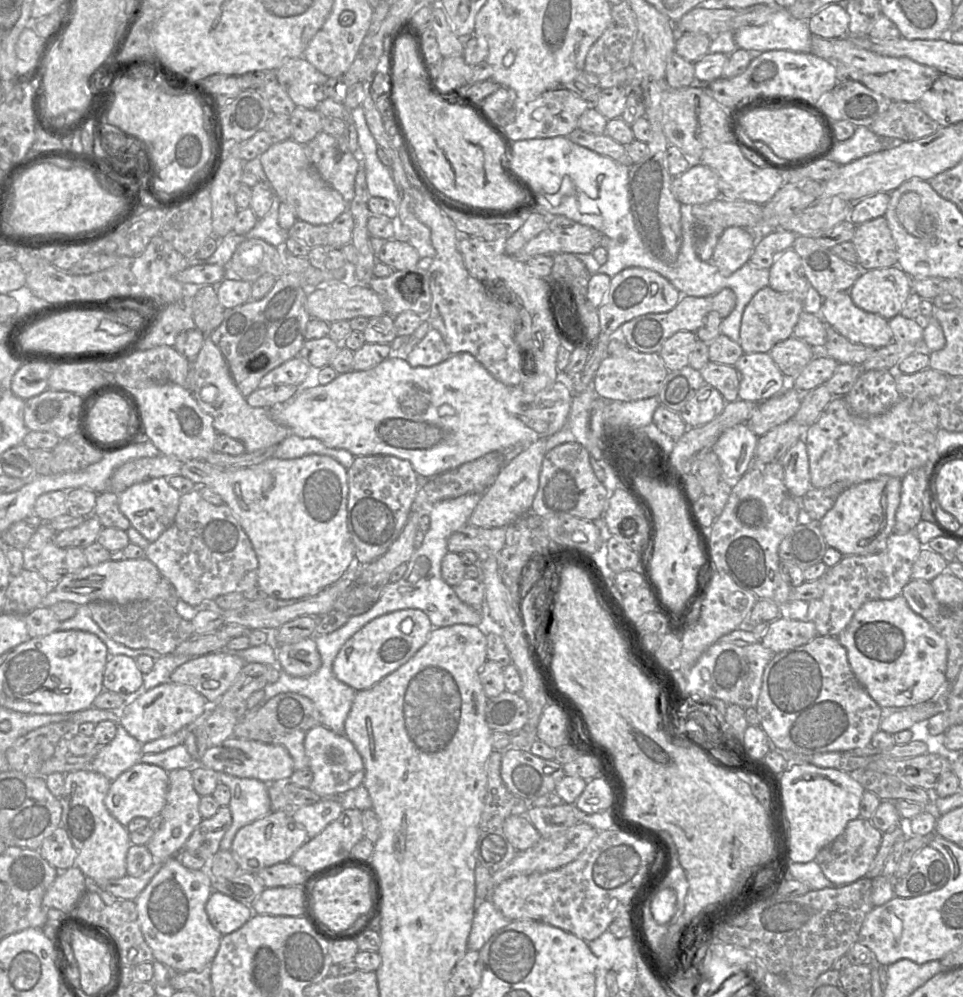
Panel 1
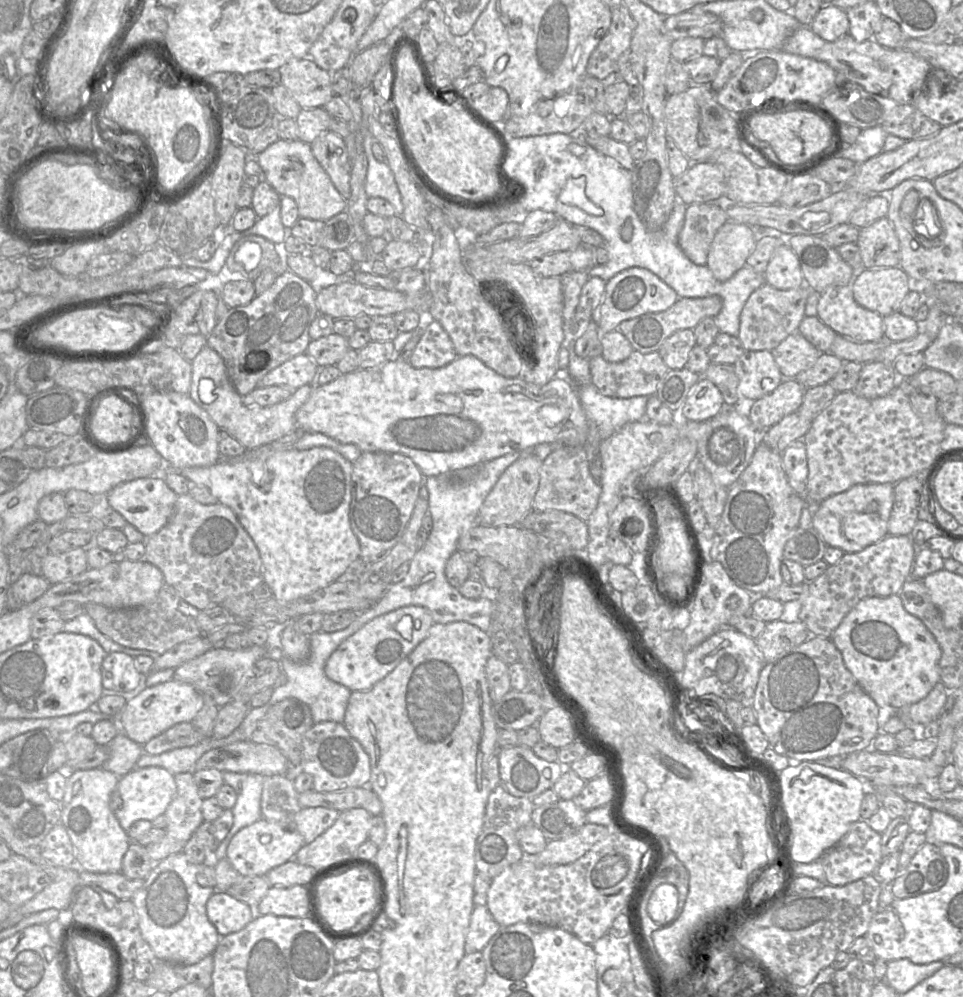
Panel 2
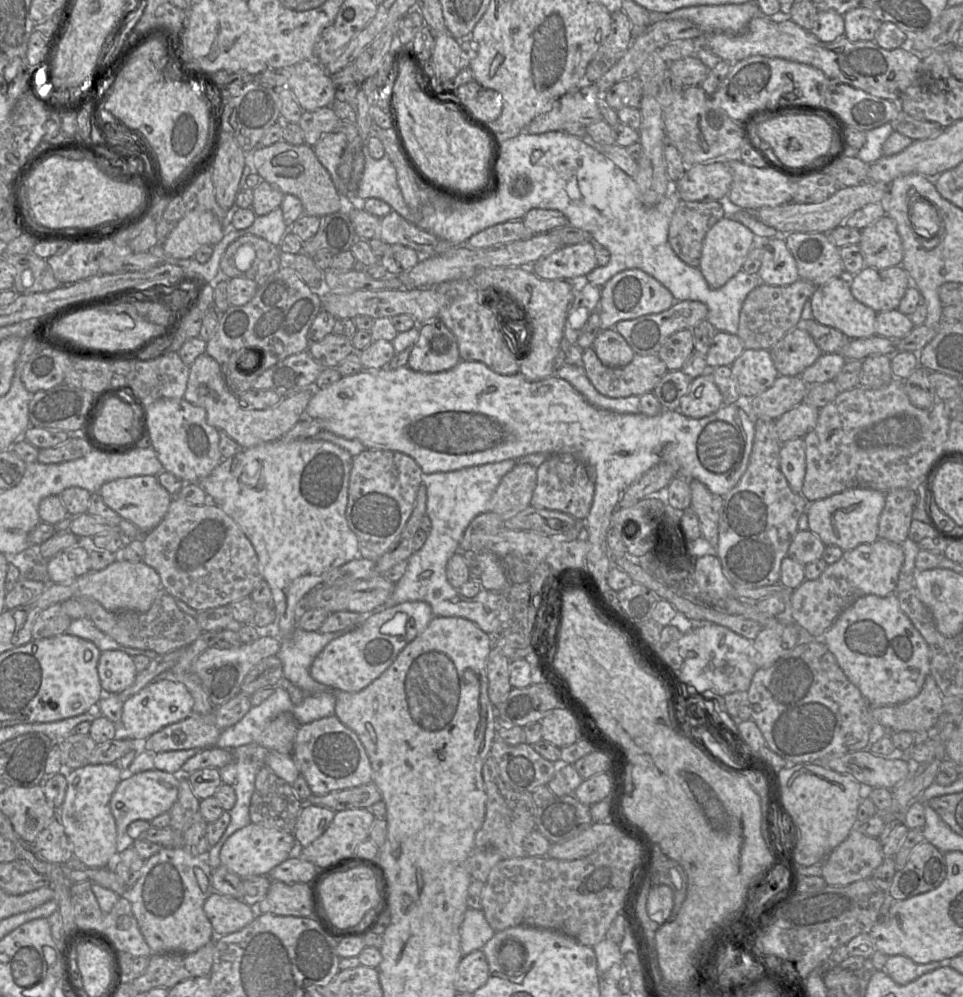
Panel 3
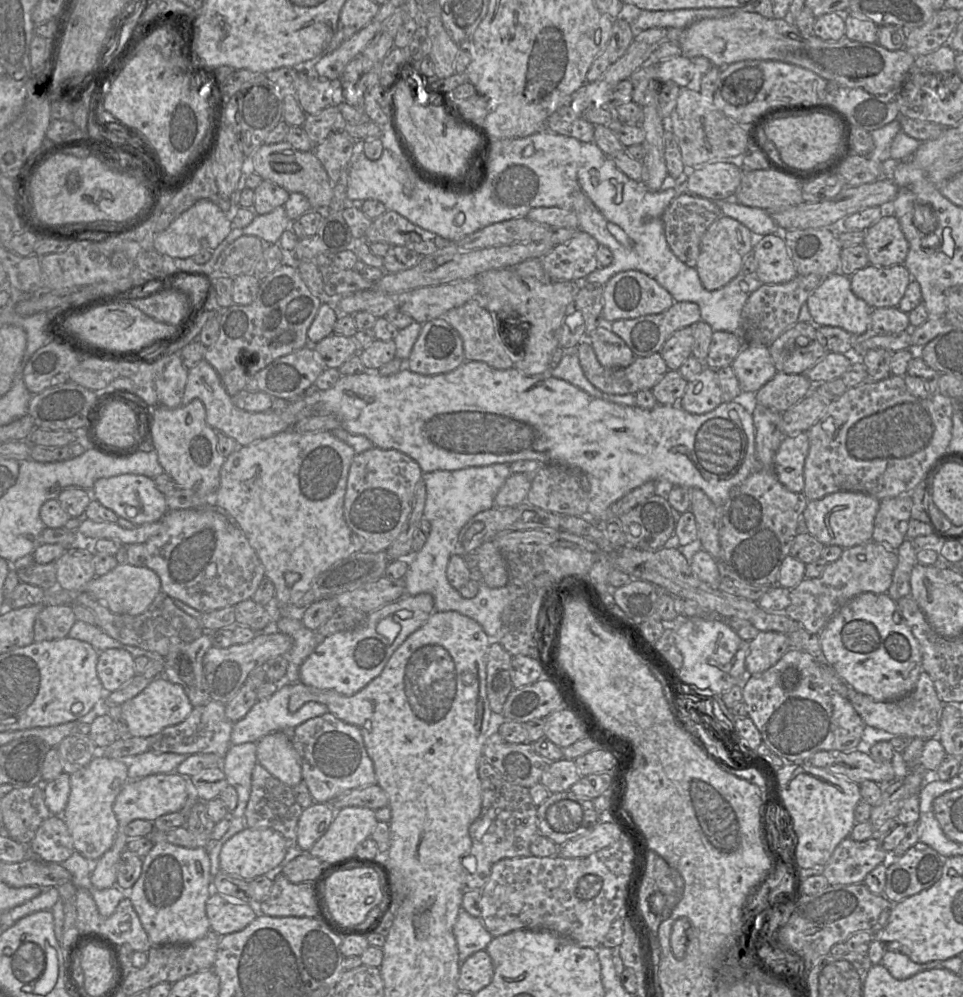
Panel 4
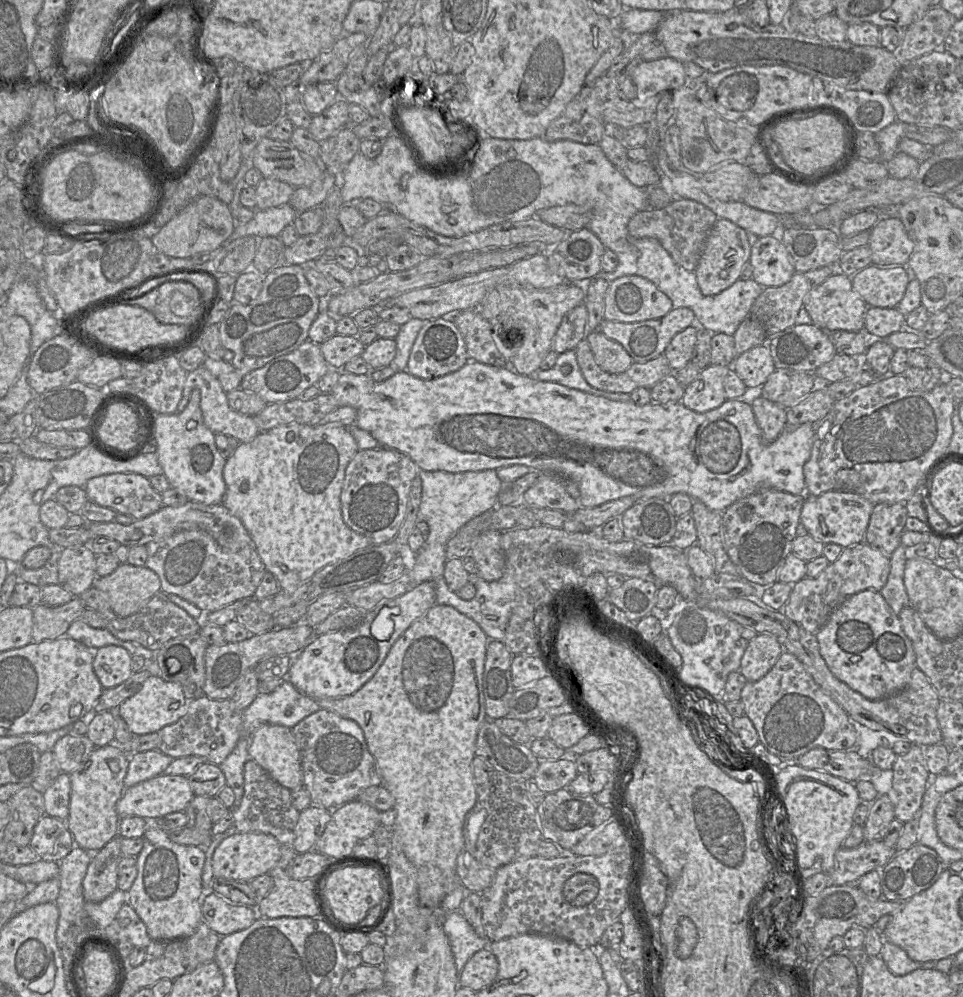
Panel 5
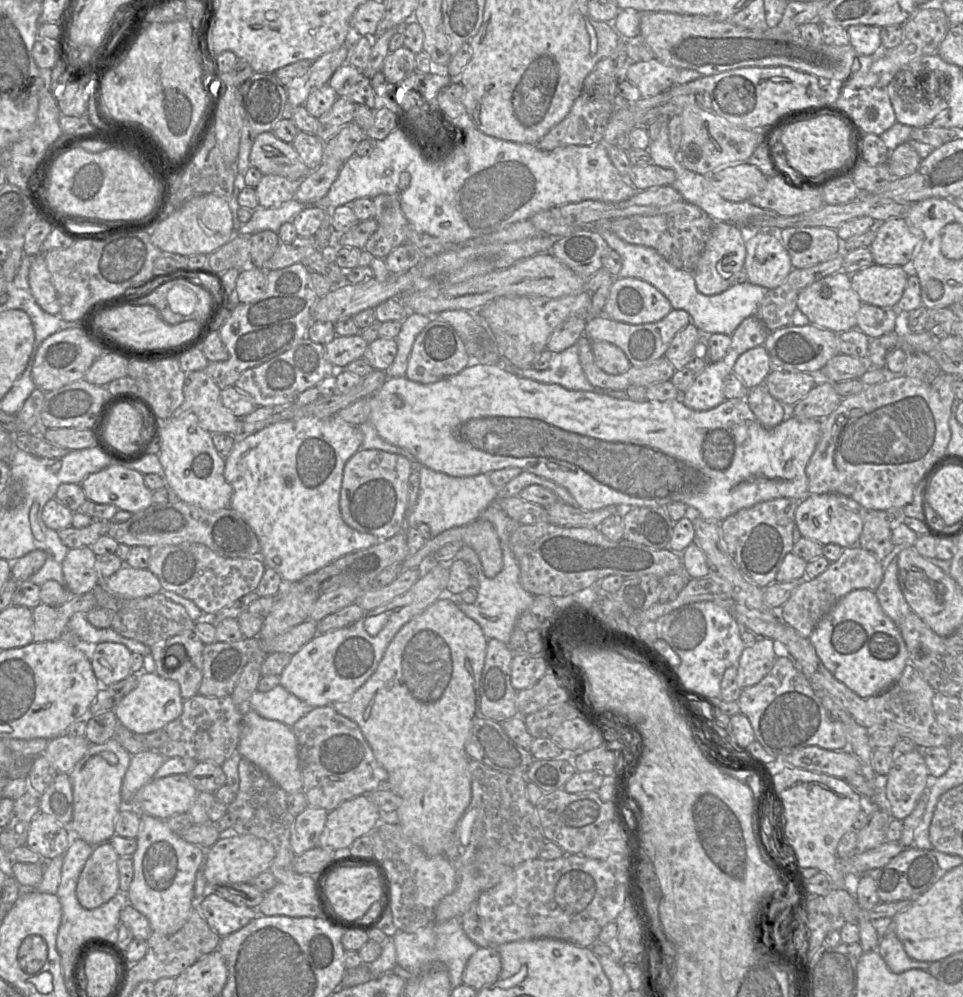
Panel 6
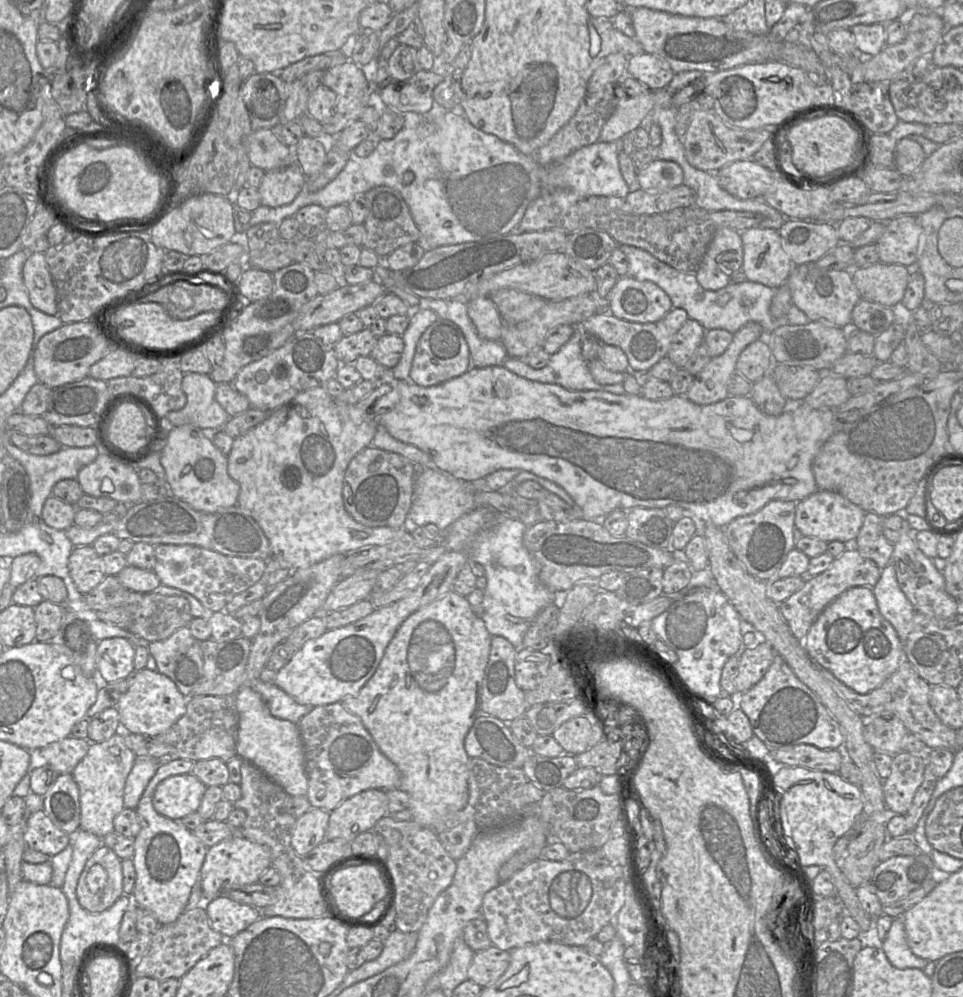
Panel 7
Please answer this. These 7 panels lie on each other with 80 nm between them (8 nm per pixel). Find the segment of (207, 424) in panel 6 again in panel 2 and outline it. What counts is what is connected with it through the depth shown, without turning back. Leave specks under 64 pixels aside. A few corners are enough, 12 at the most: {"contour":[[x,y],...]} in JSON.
{"contour":[[205,345],[191,361],[188,395],[246,449],[297,427],[312,393],[246,406],[222,357]]}

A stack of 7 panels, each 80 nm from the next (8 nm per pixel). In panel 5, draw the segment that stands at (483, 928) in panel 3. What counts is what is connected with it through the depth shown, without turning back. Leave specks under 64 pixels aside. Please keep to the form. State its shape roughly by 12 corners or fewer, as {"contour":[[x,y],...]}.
{"contour":[[461,911],[444,917],[458,973],[487,947]]}

